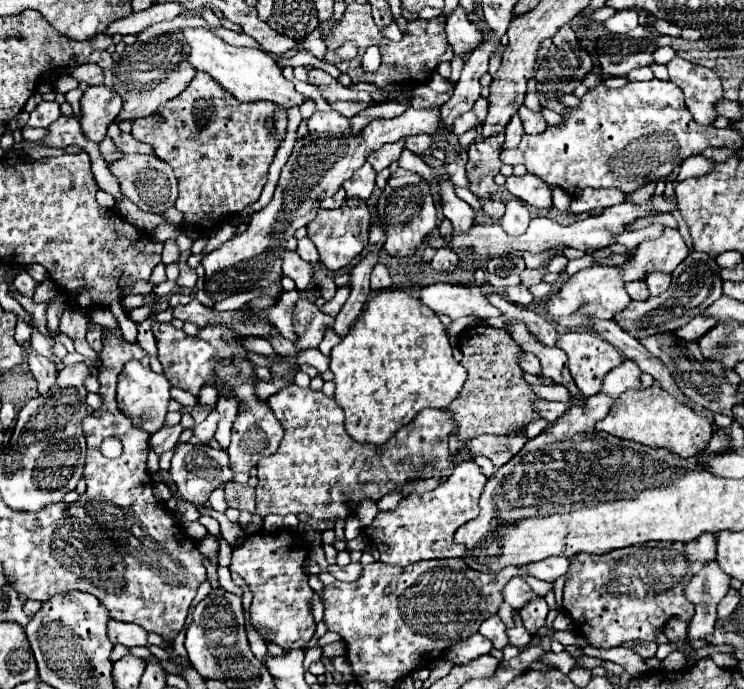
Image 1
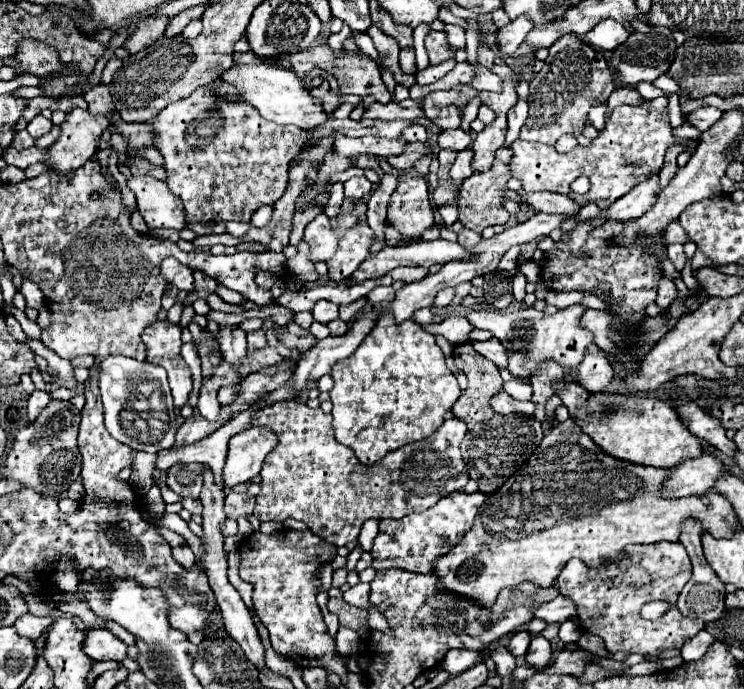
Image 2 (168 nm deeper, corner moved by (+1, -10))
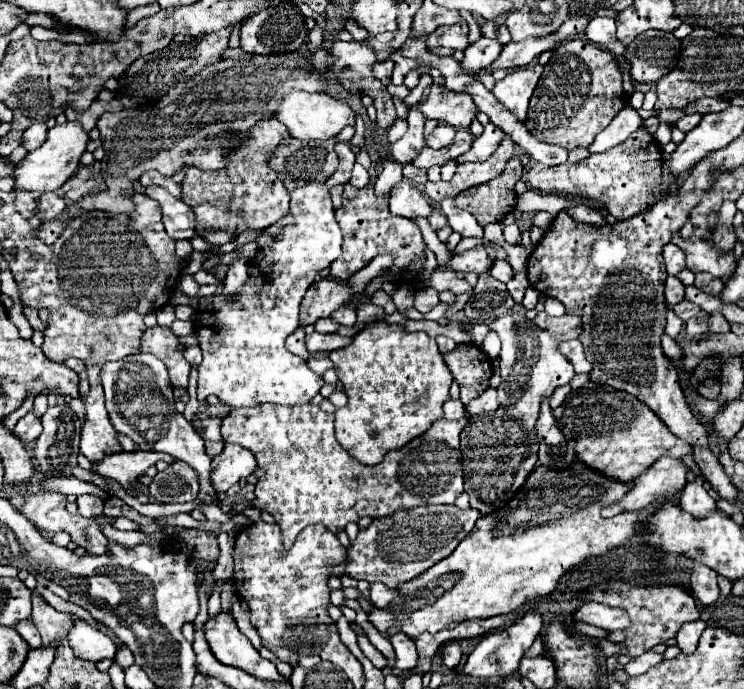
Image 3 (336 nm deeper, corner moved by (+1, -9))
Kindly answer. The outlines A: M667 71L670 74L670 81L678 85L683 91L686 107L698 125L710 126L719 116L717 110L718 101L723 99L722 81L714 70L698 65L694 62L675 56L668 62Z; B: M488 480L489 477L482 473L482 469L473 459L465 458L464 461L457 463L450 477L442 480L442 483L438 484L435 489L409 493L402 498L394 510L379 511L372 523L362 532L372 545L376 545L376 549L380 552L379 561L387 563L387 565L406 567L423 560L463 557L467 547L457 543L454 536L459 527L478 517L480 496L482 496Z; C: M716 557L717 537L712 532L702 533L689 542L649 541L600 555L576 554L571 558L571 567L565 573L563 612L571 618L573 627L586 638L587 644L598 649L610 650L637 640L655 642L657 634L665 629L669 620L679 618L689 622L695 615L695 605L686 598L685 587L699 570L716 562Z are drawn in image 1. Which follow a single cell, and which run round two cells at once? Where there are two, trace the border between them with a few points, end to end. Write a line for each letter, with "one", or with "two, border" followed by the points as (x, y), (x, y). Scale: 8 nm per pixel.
A: one
B: one
C: one

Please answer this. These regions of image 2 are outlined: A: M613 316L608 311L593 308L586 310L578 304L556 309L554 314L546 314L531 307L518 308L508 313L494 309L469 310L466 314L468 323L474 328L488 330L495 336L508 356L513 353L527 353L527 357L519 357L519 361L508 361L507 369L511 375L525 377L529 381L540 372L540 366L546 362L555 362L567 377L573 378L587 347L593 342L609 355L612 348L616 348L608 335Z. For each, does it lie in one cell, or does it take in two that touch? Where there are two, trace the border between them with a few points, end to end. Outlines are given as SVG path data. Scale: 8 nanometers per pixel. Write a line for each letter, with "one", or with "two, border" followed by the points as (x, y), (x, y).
A: two, border (586, 310), (580, 316), (579, 324), (590, 332), (594, 341)

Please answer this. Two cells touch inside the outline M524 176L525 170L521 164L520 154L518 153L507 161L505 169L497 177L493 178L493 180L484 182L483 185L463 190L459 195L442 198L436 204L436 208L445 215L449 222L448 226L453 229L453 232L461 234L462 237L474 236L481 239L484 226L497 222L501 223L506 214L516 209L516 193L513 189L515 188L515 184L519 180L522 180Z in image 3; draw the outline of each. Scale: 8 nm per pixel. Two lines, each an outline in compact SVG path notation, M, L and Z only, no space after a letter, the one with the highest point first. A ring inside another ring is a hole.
M518 153L507 161L505 169L497 177L493 178L493 180L489 180L489 182L484 182L483 185L474 186L459 193L455 199L455 205L460 210L470 212L477 219L477 223L481 227L497 222L501 223L506 214L516 209L516 193L513 189L515 188L515 184L519 180L522 180L524 176L525 170L521 164L520 154Z
M457 195L448 196L442 198L438 204L436 204L437 210L445 215L447 218L448 226L453 229L453 232L461 234L463 237L475 237L481 239L483 236L483 227L479 226L477 219L473 217L467 210L460 210L455 205L455 199Z

